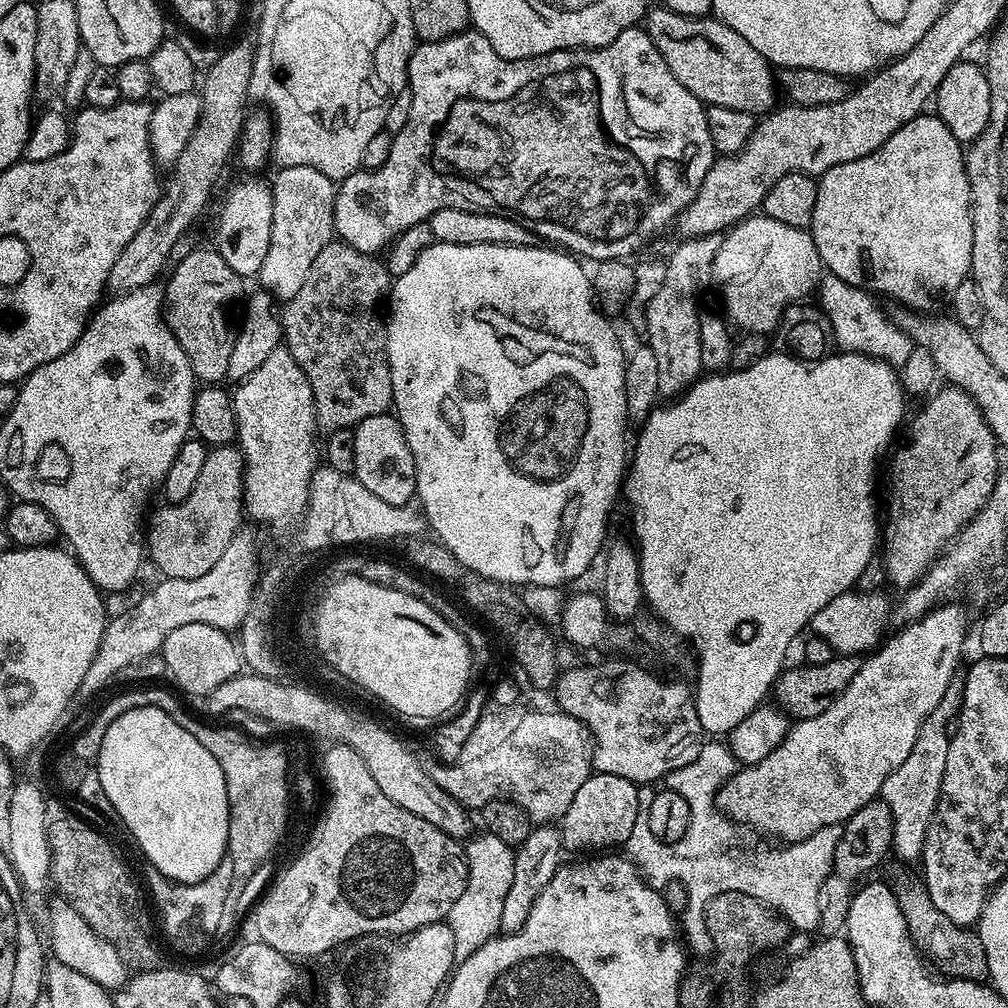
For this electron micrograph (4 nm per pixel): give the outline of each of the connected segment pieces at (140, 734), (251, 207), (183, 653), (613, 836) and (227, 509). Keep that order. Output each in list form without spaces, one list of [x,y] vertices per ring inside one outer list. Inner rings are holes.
[[[142,706],[134,710],[126,710],[126,714],[114,718],[114,722],[110,722],[110,726],[104,731],[102,746],[99,754],[96,755],[94,767],[100,775],[98,787],[104,791],[104,797],[112,804],[112,812],[120,815],[121,822],[128,827],[129,834],[136,839],[137,846],[144,851],[146,858],[144,860],[156,867],[168,880],[175,880],[178,883],[198,883],[219,866],[220,860],[225,859],[228,850],[228,795],[222,766],[218,766],[214,754],[210,754],[210,750],[206,750],[206,746],[202,746],[202,742],[198,742],[198,738],[194,738],[190,730],[182,730],[182,726],[178,726],[178,722],[174,722],[174,718],[166,714],[166,710],[158,710],[154,706]]]
[[[252,174],[232,183],[224,194],[214,224],[214,248],[221,258],[241,278],[255,277],[269,250],[270,226],[273,224],[271,185]]]
[[[190,622],[190,626],[178,626],[166,634],[166,642],[160,647],[159,655],[172,675],[172,680],[184,692],[192,696],[211,697],[214,689],[222,686],[242,668],[242,657],[237,641],[232,640],[223,628],[206,626],[202,622]]]
[[[596,772],[578,786],[570,810],[566,810],[564,819],[559,821],[560,838],[565,849],[576,854],[596,854],[601,850],[612,850],[615,844],[624,846],[630,838],[634,820],[638,815],[639,787],[618,774]]]
[[[216,446],[211,449],[206,458],[206,462],[202,465],[202,471],[198,474],[198,482],[194,482],[194,490],[190,490],[190,494],[186,494],[186,498],[177,504],[165,503],[164,508],[160,508],[156,513],[149,515],[146,520],[146,556],[149,561],[156,563],[156,568],[161,573],[161,577],[170,580],[185,580],[186,578],[202,578],[202,574],[206,574],[206,570],[214,567],[214,562],[218,562],[218,558],[222,558],[226,546],[230,546],[230,542],[241,531],[240,516],[245,515],[244,511],[244,455],[236,446]]]

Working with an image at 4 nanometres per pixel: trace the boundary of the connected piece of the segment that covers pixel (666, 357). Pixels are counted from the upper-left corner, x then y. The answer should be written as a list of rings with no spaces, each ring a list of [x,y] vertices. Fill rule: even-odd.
[[[719,235],[693,236],[679,241],[681,244],[666,256],[666,278],[650,306],[646,306],[646,326],[643,335],[648,336],[646,347],[654,350],[658,362],[658,390],[661,397],[675,398],[689,388],[702,372],[702,338],[700,337],[701,309],[696,309],[696,295],[712,284],[714,254],[718,254]]]

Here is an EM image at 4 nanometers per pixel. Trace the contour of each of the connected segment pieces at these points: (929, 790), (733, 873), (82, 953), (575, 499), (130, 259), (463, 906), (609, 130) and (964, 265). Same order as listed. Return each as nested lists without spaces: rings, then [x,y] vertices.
[[[953,679],[946,686],[946,694],[942,694],[942,702],[927,716],[918,730],[918,738],[914,738],[914,750],[890,778],[880,788],[879,799],[889,807],[893,816],[893,840],[891,851],[900,860],[908,860],[912,856],[912,839],[916,836],[916,812],[931,814],[936,810],[936,803],[940,797],[942,774],[946,774],[946,750],[950,739],[950,725],[960,711],[960,704],[964,700],[964,681]]]
[[[716,738],[707,742],[699,745],[700,752],[698,748],[691,762],[666,777],[667,791],[682,794],[690,806],[688,835],[674,842],[672,852],[668,852],[672,856],[668,860],[668,876],[682,884],[687,896],[687,907],[682,913],[687,947],[696,952],[713,951],[711,939],[705,935],[706,894],[711,897],[723,891],[741,891],[760,900],[780,913],[793,929],[815,929],[820,922],[818,894],[832,870],[835,847],[843,834],[841,825],[822,826],[810,838],[776,846],[780,848],[768,844],[748,844],[743,848],[736,844],[738,825],[716,807],[716,793],[738,771],[738,761],[727,743]]]
[[[63,898],[51,901],[46,913],[47,920],[46,944],[56,962],[70,966],[70,969],[84,974],[86,978],[90,978],[91,982],[96,982],[98,986],[107,990],[118,989],[128,981],[129,969],[125,968],[122,958],[118,958],[114,946],[110,946],[110,942],[106,942],[98,934],[94,934],[94,930],[90,930],[90,926],[86,926],[82,914],[78,914],[78,910],[69,908]]]
[[[434,242],[426,250],[422,250],[422,258],[406,270],[406,274],[395,277],[390,284],[390,295],[386,300],[386,335],[384,338],[384,349],[388,355],[388,369],[390,370],[390,382],[392,383],[392,403],[394,415],[400,421],[402,430],[406,434],[406,442],[410,442],[410,454],[414,454],[414,466],[416,467],[416,496],[419,507],[426,521],[427,527],[432,528],[431,535],[444,544],[462,566],[470,566],[478,574],[490,578],[499,584],[509,586],[546,586],[559,588],[567,586],[571,580],[576,580],[592,563],[601,555],[605,547],[604,535],[608,532],[608,515],[616,504],[616,495],[619,497],[622,492],[622,481],[626,476],[626,469],[630,464],[630,436],[628,440],[628,427],[630,421],[626,410],[626,378],[624,377],[624,362],[626,359],[625,349],[620,349],[620,340],[612,329],[613,321],[600,311],[596,297],[592,290],[592,278],[589,269],[584,269],[575,255],[564,250],[557,250],[552,246],[536,248],[535,243],[526,246],[502,246],[501,244],[487,244],[486,246],[454,246],[453,244],[442,244]]]
[[[251,43],[232,44],[209,66],[208,73],[205,76],[203,73],[202,83],[198,88],[198,95],[202,101],[200,105],[200,121],[196,124],[196,129],[190,138],[190,142],[186,142],[182,154],[178,154],[176,163],[171,165],[172,177],[169,180],[167,177],[166,185],[160,195],[160,201],[152,208],[152,213],[148,215],[148,221],[141,226],[138,234],[134,234],[134,238],[130,238],[130,242],[126,242],[126,250],[122,250],[122,254],[118,254],[118,262],[114,262],[114,266],[108,275],[106,288],[109,293],[123,294],[133,292],[139,288],[145,288],[157,283],[161,279],[159,277],[160,271],[163,270],[164,263],[167,262],[168,255],[172,252],[172,247],[179,242],[180,235],[203,214],[204,207],[207,206],[208,199],[211,198],[212,191],[216,188],[216,179],[219,178],[220,171],[224,168],[224,163],[231,156],[233,159],[234,153],[237,151],[240,131],[243,130],[246,119],[244,103],[249,103],[250,100],[248,87],[250,86],[252,63],[254,61],[256,61],[256,53]]]
[[[487,834],[473,835],[467,841],[466,855],[468,858],[466,890],[462,890],[462,898],[454,902],[446,917],[446,922],[454,934],[454,950],[460,958],[474,954],[474,950],[478,950],[485,940],[497,935],[502,901],[510,891],[510,878],[514,874],[513,845],[502,842],[502,838],[494,838]]]
[[[640,26],[622,30],[622,34],[618,34],[618,38],[614,38],[614,42],[610,42],[601,48],[563,48],[557,52],[547,52],[541,56],[529,56],[526,60],[502,59],[494,50],[494,46],[490,46],[487,38],[475,30],[465,30],[454,34],[450,38],[442,38],[441,40],[426,40],[417,43],[412,49],[412,56],[408,59],[408,82],[406,88],[412,94],[410,118],[406,118],[406,126],[402,126],[402,130],[398,130],[393,135],[390,155],[386,158],[386,162],[382,162],[380,168],[364,168],[363,170],[349,174],[344,180],[339,181],[336,189],[336,197],[334,198],[335,235],[343,243],[354,246],[354,250],[358,250],[359,252],[383,253],[391,245],[393,240],[397,240],[406,230],[410,230],[410,226],[427,222],[438,210],[457,208],[458,210],[474,210],[475,212],[489,212],[490,214],[498,214],[499,216],[509,216],[518,222],[522,222],[537,237],[542,236],[546,239],[543,241],[549,242],[554,246],[559,246],[561,249],[567,250],[569,253],[575,254],[580,258],[589,256],[592,262],[623,260],[631,257],[631,252],[638,251],[643,244],[650,243],[659,234],[660,229],[666,227],[671,220],[673,223],[679,217],[680,213],[686,210],[686,206],[690,206],[690,202],[694,202],[694,198],[702,186],[702,178],[706,178],[706,174],[710,174],[710,166],[718,159],[716,147],[710,138],[710,128],[706,122],[708,109],[704,101],[698,99],[694,94],[690,94],[690,90],[686,90],[686,86],[682,86],[682,82],[678,82],[678,78],[674,78],[674,74],[670,74],[670,66],[666,66],[666,58],[662,58],[658,46],[654,46],[654,42],[649,38],[647,31]]]
[[[921,114],[910,122],[903,124],[898,131],[886,138],[884,145],[862,158],[854,158],[854,162],[842,162],[819,177],[816,186],[816,201],[814,202],[814,218],[811,234],[814,246],[818,246],[820,263],[831,275],[842,278],[842,282],[850,282],[850,286],[865,289],[881,297],[893,296],[900,306],[907,306],[921,314],[932,314],[937,311],[940,303],[945,303],[946,297],[969,275],[972,267],[972,247],[974,246],[974,230],[972,229],[972,191],[966,174],[964,158],[966,152],[959,140],[950,134],[950,130],[939,116]]]

